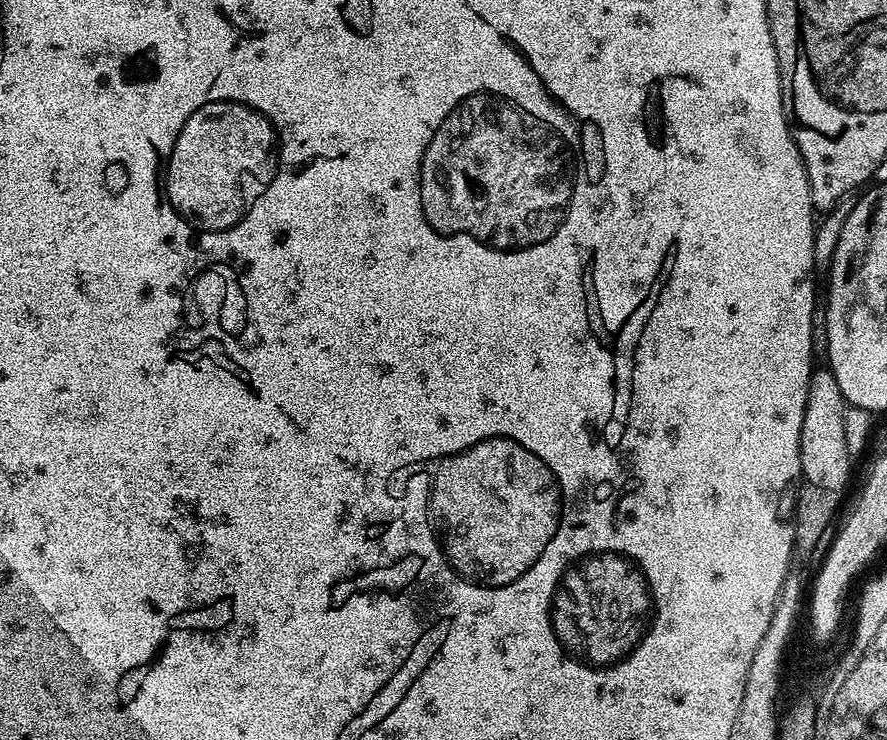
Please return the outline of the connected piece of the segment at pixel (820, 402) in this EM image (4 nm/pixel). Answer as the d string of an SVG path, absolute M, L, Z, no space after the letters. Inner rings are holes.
M815 369L808 387L806 414L799 438L801 477L809 484L826 490L843 491L850 478L851 457L844 437L844 416L848 403L831 369Z

